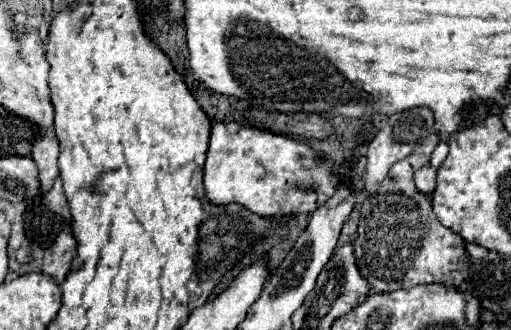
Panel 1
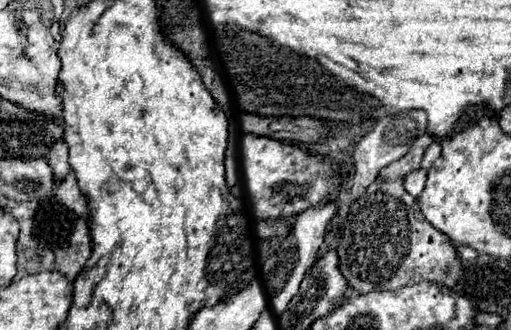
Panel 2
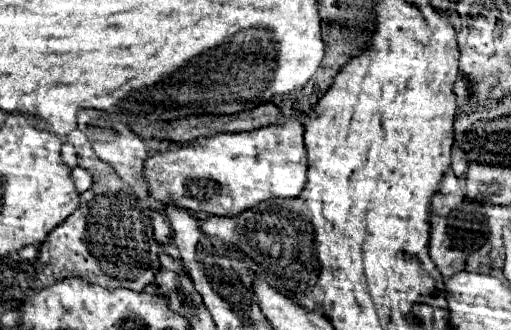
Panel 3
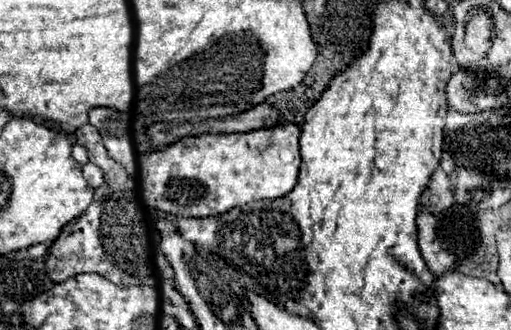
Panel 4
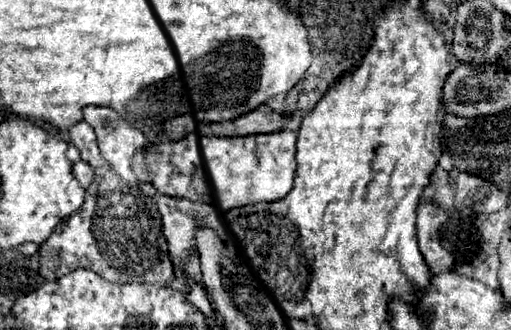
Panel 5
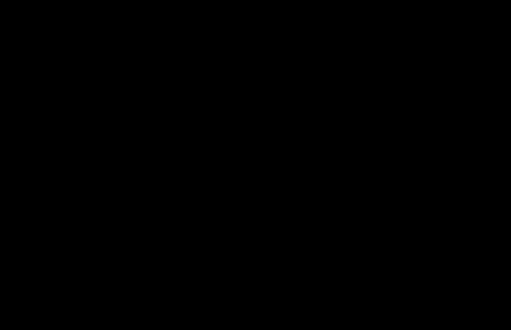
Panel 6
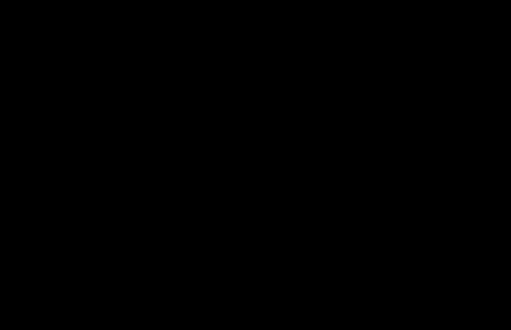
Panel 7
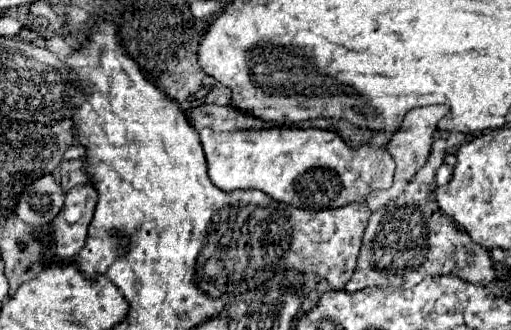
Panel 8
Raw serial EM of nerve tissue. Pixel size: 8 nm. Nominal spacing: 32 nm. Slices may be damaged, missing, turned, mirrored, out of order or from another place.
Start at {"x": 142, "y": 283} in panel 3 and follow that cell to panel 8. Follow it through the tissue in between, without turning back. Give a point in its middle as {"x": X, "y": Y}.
{"x": 397, "y": 251}

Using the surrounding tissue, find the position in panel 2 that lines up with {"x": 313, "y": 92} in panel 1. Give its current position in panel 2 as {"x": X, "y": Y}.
{"x": 301, "y": 94}

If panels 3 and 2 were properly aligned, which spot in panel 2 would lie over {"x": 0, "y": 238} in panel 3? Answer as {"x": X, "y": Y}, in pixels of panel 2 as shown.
{"x": 499, "y": 240}

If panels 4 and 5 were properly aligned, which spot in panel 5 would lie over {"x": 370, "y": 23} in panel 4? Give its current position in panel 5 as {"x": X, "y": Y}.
{"x": 368, "y": 26}

